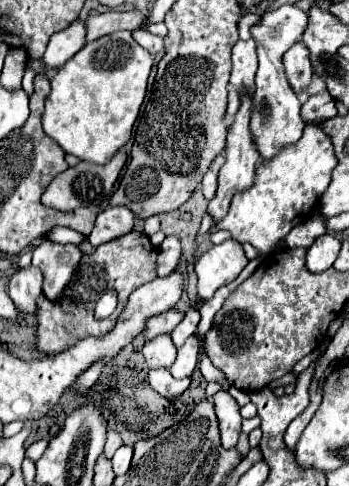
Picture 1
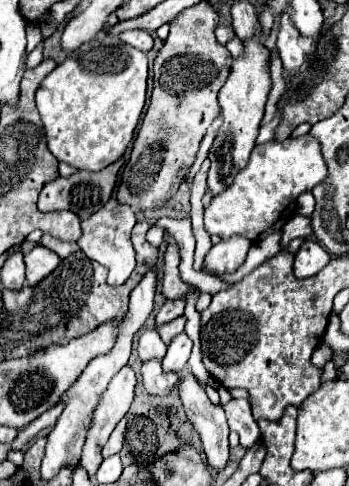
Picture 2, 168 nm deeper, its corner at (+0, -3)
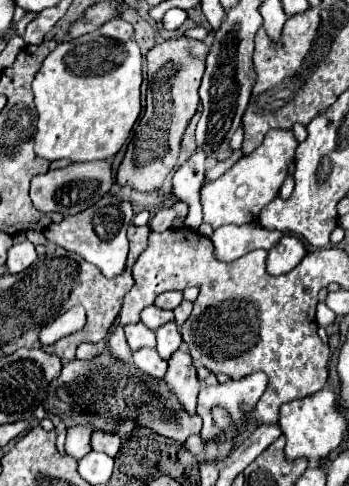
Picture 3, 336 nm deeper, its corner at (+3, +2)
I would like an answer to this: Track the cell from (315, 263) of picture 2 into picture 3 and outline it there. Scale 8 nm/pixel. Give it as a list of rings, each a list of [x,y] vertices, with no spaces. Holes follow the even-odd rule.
[[[284,235],[272,249],[268,249],[266,269],[272,275],[282,275],[292,271],[292,265],[298,265],[306,255],[306,247],[298,237]]]

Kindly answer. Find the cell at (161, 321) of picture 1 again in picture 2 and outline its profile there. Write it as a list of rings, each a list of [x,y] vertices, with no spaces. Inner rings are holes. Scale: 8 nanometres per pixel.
[[[167,300],[167,302],[161,306],[161,310],[157,312],[155,324],[157,324],[157,326],[163,326],[163,324],[167,324],[167,322],[179,318],[179,316],[183,316],[183,308],[185,308],[185,302],[183,302],[183,300]]]

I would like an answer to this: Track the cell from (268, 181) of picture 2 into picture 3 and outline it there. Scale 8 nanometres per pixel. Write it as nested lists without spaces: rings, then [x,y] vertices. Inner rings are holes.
[[[272,129],[256,151],[238,159],[220,179],[206,183],[200,193],[204,223],[210,223],[214,229],[218,229],[220,225],[228,225],[228,223],[244,225],[254,221],[260,209],[278,195],[278,189],[288,175],[288,165],[294,161],[296,147],[298,143],[292,131]]]

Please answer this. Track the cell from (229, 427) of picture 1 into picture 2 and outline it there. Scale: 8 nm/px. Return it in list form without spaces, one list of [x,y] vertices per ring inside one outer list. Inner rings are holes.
[[[185,374],[181,378],[179,394],[187,418],[193,422],[195,430],[201,436],[201,446],[207,456],[207,464],[221,470],[229,460],[229,424],[223,408],[219,404],[211,404],[193,374]]]

